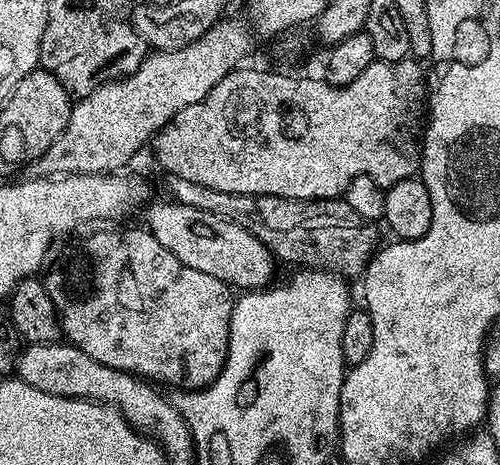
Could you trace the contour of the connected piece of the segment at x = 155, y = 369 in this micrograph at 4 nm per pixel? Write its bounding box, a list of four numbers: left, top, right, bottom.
[43,226,235,390]

